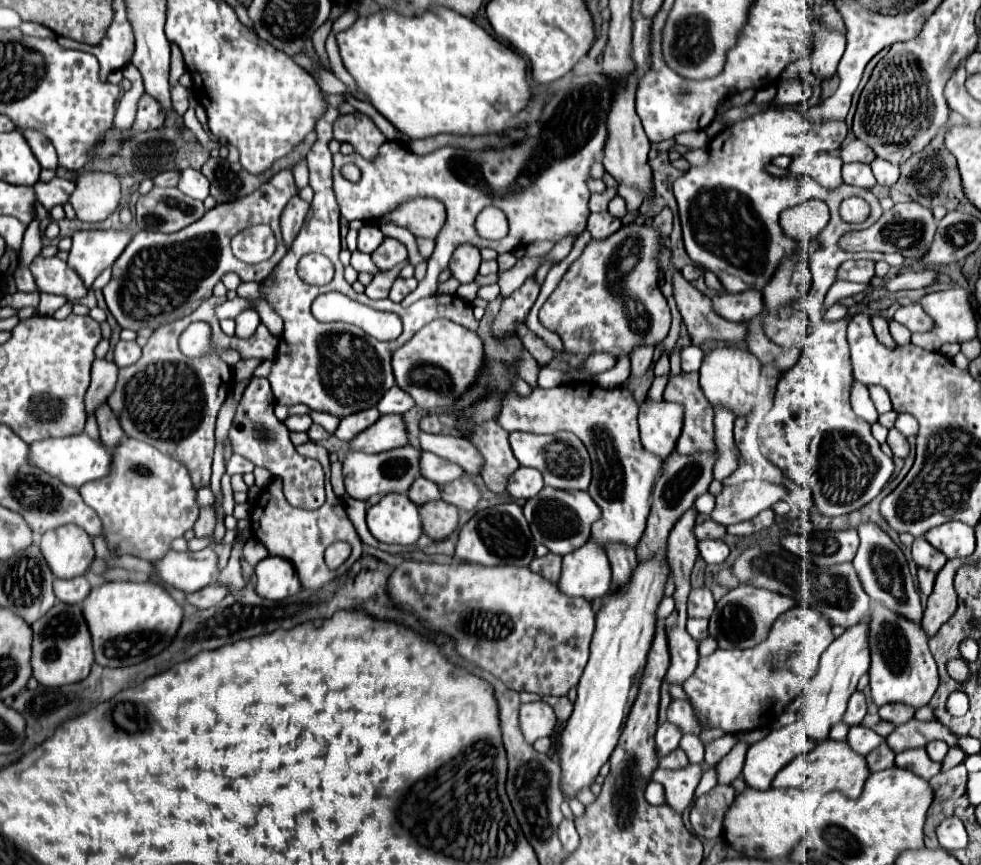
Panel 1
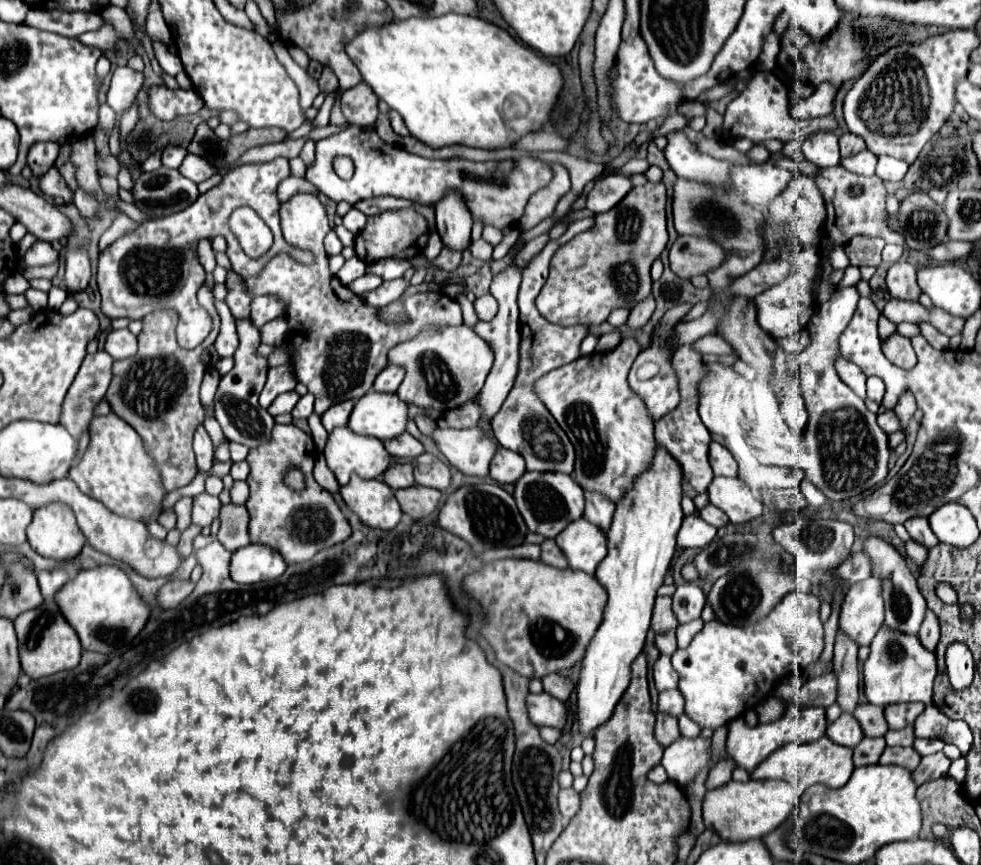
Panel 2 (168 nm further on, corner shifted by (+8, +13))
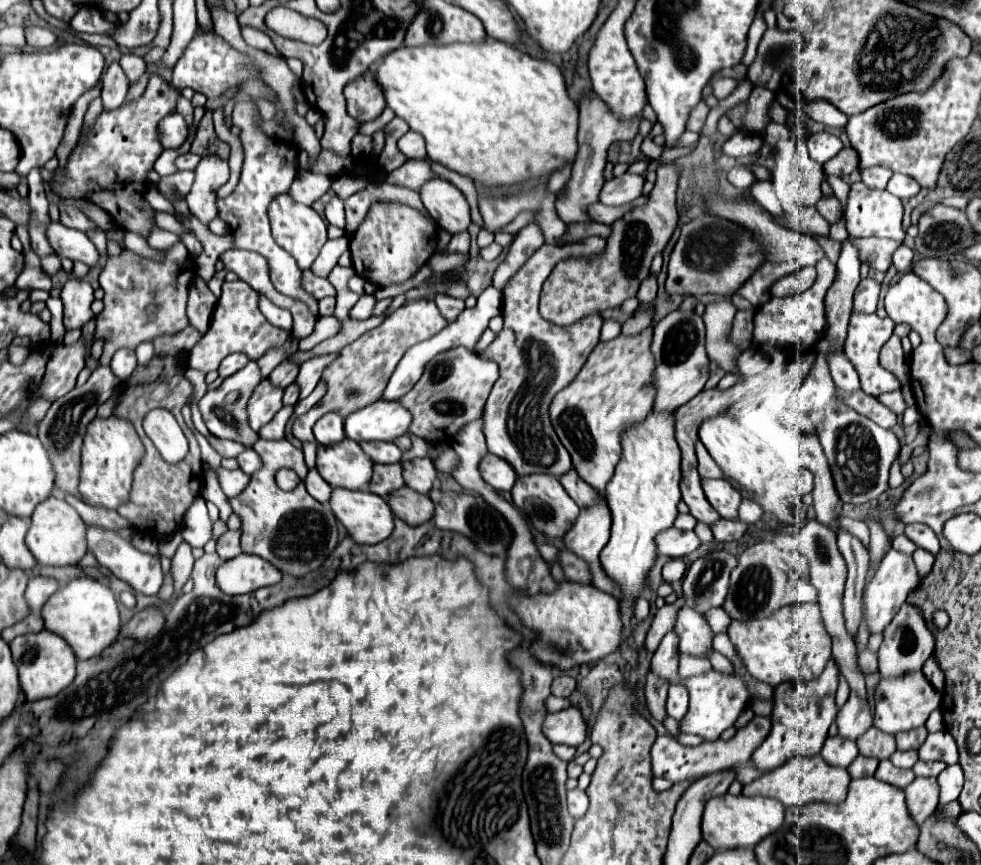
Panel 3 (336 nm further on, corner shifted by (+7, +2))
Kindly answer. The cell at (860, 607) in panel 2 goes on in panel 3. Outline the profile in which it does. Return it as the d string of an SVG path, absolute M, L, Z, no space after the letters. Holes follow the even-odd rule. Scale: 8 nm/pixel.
M890 549L884 555L874 579L870 583L866 583L864 593L862 593L862 615L864 615L864 621L868 625L870 635L880 633L892 621L892 617L900 609L900 603L906 601L908 591L912 591L912 587L916 587L916 583L920 583L920 575L914 567L912 557L898 553L896 549Z

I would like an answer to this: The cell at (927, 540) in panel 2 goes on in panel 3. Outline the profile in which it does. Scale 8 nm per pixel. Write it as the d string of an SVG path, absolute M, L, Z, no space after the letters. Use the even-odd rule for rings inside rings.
M922 523L908 525L906 531L904 531L904 535L906 535L910 541L914 541L918 547L926 549L926 551L932 553L932 555L936 555L936 553L940 551L940 541L938 541L936 533L934 533L930 527L922 525Z

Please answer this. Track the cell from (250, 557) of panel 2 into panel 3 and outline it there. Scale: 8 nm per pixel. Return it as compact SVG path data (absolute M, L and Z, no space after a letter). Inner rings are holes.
M238 555L228 559L216 573L216 581L226 595L252 593L260 587L280 583L282 573L258 555Z

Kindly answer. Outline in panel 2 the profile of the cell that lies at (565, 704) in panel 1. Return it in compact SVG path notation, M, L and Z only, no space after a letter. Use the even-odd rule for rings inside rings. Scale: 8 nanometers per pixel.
M561 674L545 676L545 678L541 678L541 682L543 682L543 690L545 690L547 694L551 694L551 696L563 700L563 702L569 698L569 694L571 694L573 688L575 688L575 684L573 684L567 676L561 676Z

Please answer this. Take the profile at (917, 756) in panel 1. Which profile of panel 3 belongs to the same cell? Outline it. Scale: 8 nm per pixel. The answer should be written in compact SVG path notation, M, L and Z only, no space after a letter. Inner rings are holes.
M884 759L884 761L880 761L880 765L878 765L874 777L880 779L880 781L886 781L886 783L890 783L890 785L896 785L896 787L904 789L906 785L912 783L912 779L914 779L916 775L912 773L912 769L898 769L898 767L894 767L888 759Z

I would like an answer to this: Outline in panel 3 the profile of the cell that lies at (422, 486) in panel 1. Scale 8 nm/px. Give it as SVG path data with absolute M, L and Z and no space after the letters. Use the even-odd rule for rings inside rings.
M396 463L396 465L376 465L374 477L372 477L372 483L370 483L372 493L376 493L380 497L386 497L400 487L404 487L404 477L402 477L402 465L400 463Z

